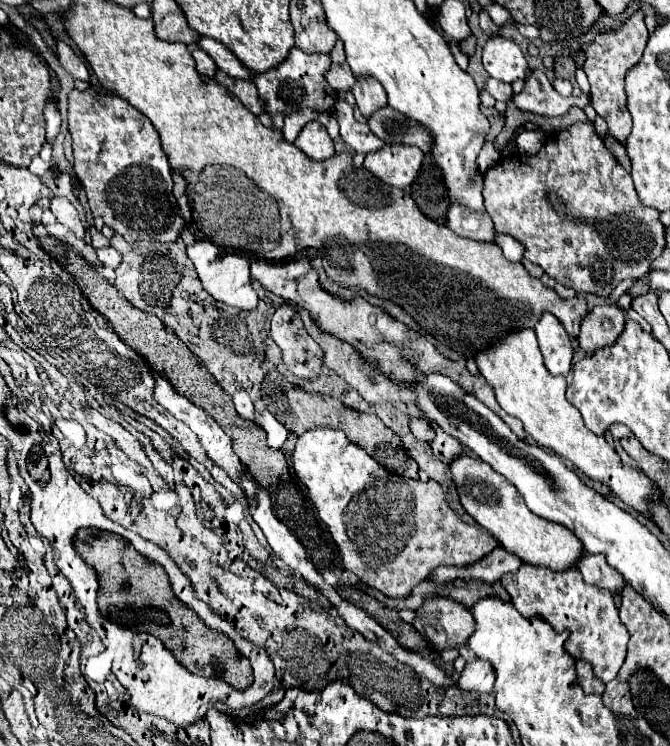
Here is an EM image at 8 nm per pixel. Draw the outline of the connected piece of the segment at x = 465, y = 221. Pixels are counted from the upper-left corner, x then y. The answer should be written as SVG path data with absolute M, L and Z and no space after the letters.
M452 204L448 208L446 216L446 226L456 232L458 236L470 238L470 240L484 240L484 242L494 242L494 224L488 214L476 214L470 212L464 206Z

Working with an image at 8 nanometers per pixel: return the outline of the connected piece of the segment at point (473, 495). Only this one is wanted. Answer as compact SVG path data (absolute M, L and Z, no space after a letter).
M460 454L452 462L450 472L454 482L458 482L458 494L464 510L508 552L516 554L526 564L552 568L554 572L566 572L568 568L576 566L576 560L580 560L580 556L584 554L580 540L576 540L576 536L572 536L568 528L534 516L526 508L524 498L516 492L516 488L512 488L512 484L504 480L504 476L494 472L490 464L484 464L484 460L476 460L468 454Z

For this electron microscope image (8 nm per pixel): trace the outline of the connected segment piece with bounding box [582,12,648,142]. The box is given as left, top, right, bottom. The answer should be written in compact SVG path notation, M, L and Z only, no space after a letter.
M636 12L634 16L630 16L624 24L624 28L616 30L616 32L608 32L600 38L596 38L596 42L592 44L584 44L582 50L586 54L586 62L584 62L584 72L588 74L590 80L590 102L594 106L594 110L606 118L610 134L614 138L618 138L620 142L624 142L632 128L632 118L630 112L626 108L626 94L624 94L624 76L626 72L642 58L644 46L648 40L648 30L644 26L644 16L642 12Z

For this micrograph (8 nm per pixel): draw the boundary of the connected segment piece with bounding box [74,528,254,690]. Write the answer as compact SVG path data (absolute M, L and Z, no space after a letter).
M80 528L74 536L74 548L82 560L96 570L100 584L96 602L104 618L122 628L156 636L174 658L196 676L222 678L236 690L246 690L252 684L254 678L248 660L238 654L228 636L204 626L196 614L172 594L168 574L160 564L146 560L124 538L94 528Z

